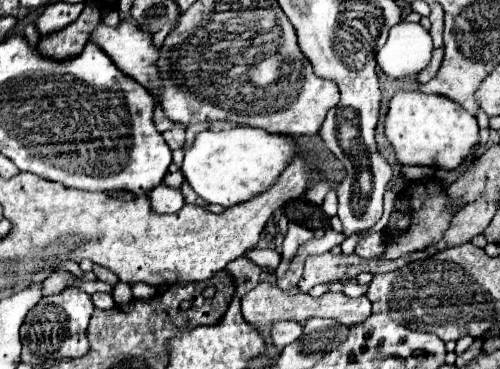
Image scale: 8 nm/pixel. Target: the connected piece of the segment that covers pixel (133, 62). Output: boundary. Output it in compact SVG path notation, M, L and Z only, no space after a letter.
M120 22L118 26L110 28L106 24L98 24L92 32L90 32L90 42L96 42L96 46L100 50L104 50L110 60L116 64L116 68L120 72L124 72L126 76L134 78L136 82L140 82L144 88L150 88L150 90L158 90L160 88L160 82L158 82L158 68L156 68L156 56L158 56L158 48L150 42L150 36L148 32L136 28L134 24L130 22Z

